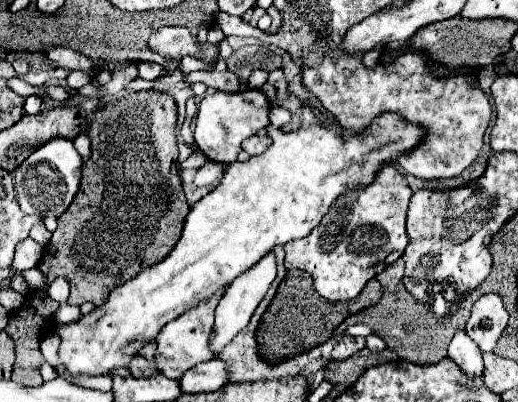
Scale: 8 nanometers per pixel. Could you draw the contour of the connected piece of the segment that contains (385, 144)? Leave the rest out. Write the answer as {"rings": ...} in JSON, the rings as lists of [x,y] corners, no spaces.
{"rings":[[[385,114],[379,116],[371,124],[371,128],[355,138],[343,140],[331,128],[323,124],[315,124],[309,128],[281,132],[279,128],[267,126],[273,144],[255,158],[247,162],[233,162],[227,166],[219,186],[203,196],[185,218],[183,234],[179,242],[173,246],[171,254],[153,264],[153,268],[141,270],[133,280],[111,290],[107,302],[103,306],[93,308],[89,314],[83,314],[79,320],[69,324],[53,324],[53,334],[61,338],[59,360],[73,376],[101,376],[111,374],[111,370],[131,364],[131,360],[139,354],[139,350],[157,338],[157,332],[177,316],[185,314],[187,308],[195,308],[201,300],[209,300],[221,288],[229,286],[239,272],[247,272],[255,266],[267,252],[271,252],[277,244],[287,244],[289,240],[297,240],[307,236],[327,214],[331,202],[345,192],[345,188],[357,188],[357,184],[369,184],[381,164],[393,162],[399,154],[415,148],[425,132],[423,128],[405,122],[401,116]]]}

